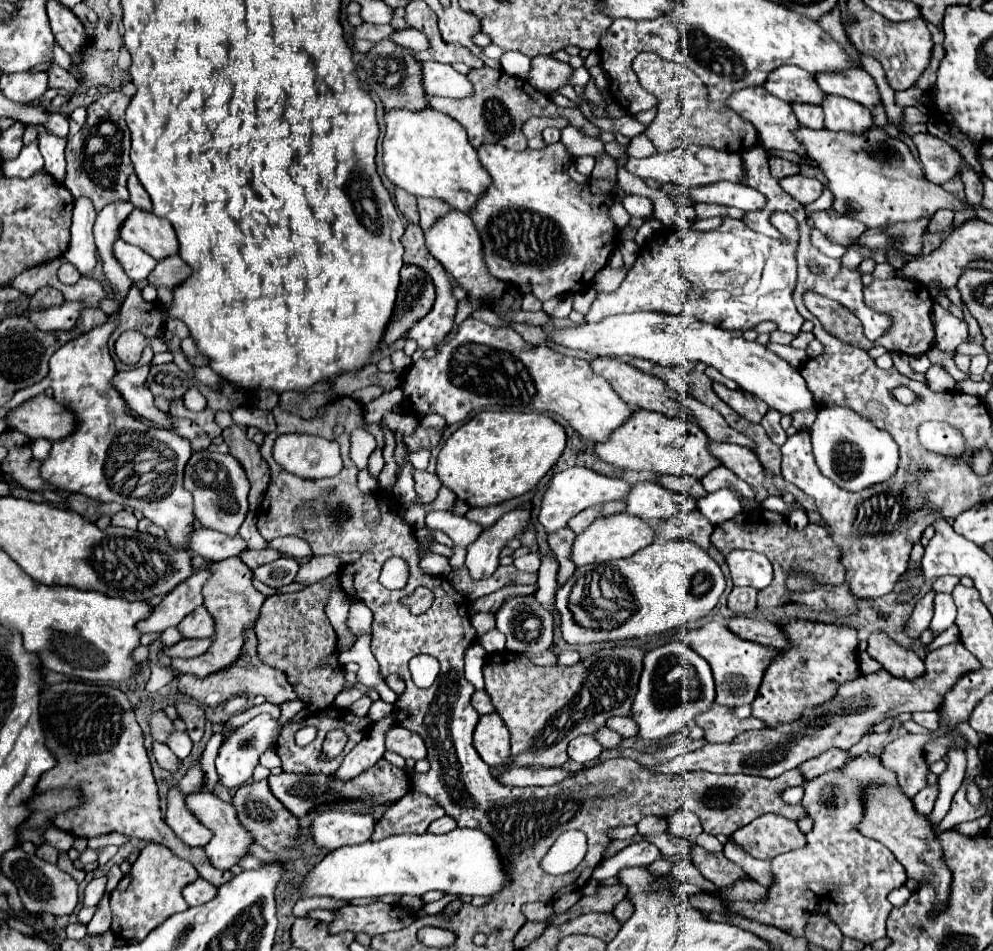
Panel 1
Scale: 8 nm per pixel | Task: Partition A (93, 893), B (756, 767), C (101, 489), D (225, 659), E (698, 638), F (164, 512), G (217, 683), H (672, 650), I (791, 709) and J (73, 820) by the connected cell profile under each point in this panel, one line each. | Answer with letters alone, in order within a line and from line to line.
A
B
C F
D
E
G
H
I
J

